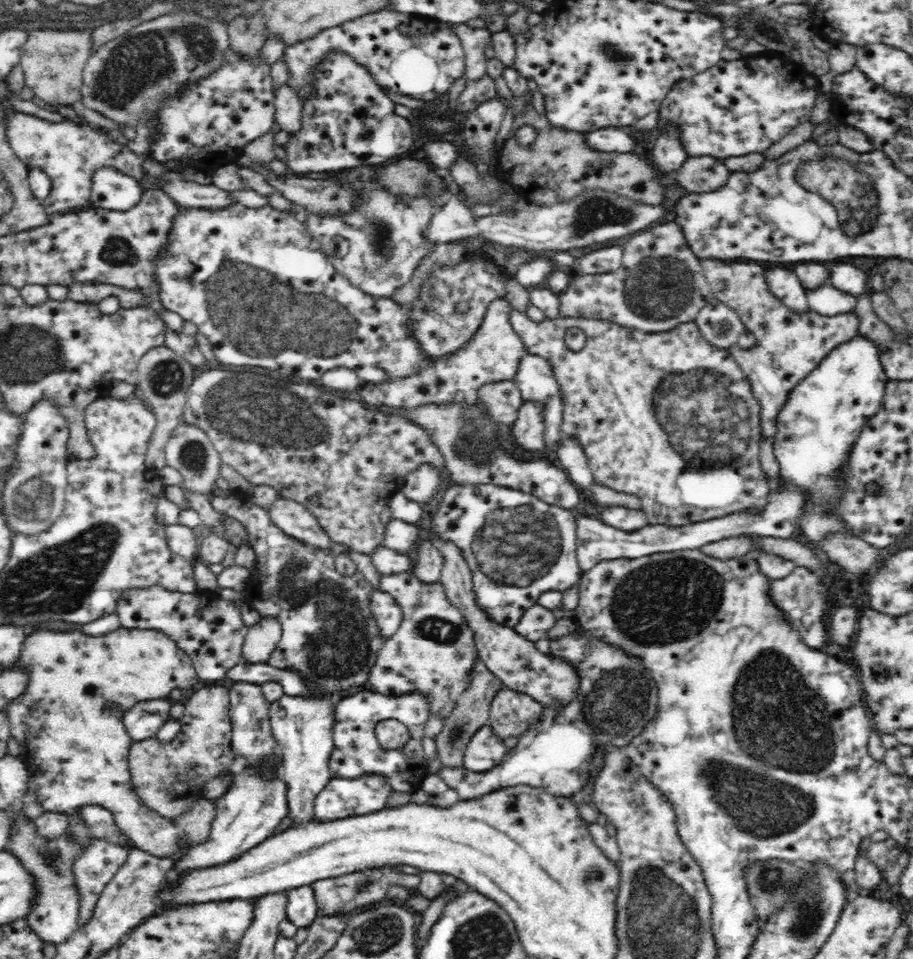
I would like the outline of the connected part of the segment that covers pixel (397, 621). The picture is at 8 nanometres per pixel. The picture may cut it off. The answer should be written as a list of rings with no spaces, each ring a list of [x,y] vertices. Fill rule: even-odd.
[[[375,590],[370,596],[371,617],[379,629],[379,635],[382,639],[388,639],[394,636],[402,624],[402,609],[395,603],[394,598],[386,592]]]

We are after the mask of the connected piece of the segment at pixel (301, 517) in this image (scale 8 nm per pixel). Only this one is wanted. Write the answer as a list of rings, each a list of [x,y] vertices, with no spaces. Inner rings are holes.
[[[280,496],[271,504],[268,512],[273,517],[273,523],[286,534],[323,551],[333,547],[330,535],[305,505]]]

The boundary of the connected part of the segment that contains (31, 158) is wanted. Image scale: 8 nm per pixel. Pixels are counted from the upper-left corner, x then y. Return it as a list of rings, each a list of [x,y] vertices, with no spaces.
[[[17,111],[6,114],[7,140],[18,159],[25,162],[27,167],[46,166],[44,172],[51,180],[51,189],[41,203],[49,216],[86,206],[92,200],[93,176],[98,168],[115,168],[137,181],[144,178],[140,156],[130,146],[110,140],[100,127],[92,128],[88,122],[76,124],[68,119],[52,122]]]

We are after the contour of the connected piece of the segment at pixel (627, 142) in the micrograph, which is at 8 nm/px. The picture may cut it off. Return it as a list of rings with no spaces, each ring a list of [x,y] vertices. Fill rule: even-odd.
[[[606,127],[584,133],[584,139],[586,145],[594,151],[631,153],[636,143],[629,135],[626,127]]]

